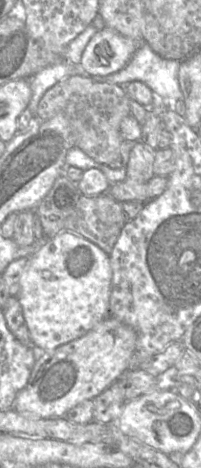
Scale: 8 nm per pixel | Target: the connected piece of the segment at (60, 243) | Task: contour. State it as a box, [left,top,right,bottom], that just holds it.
[16,232,112,352]

